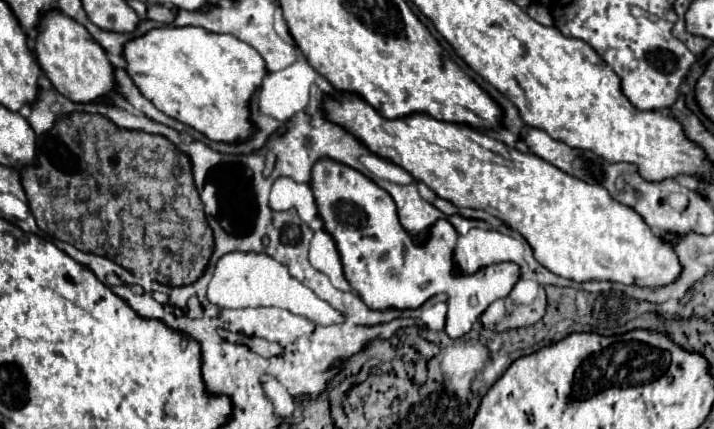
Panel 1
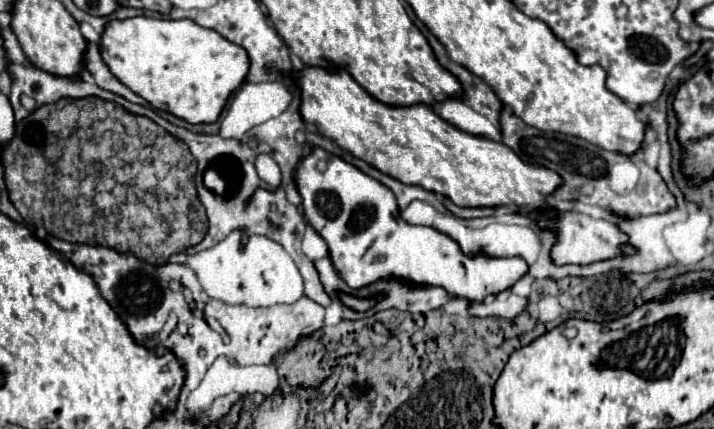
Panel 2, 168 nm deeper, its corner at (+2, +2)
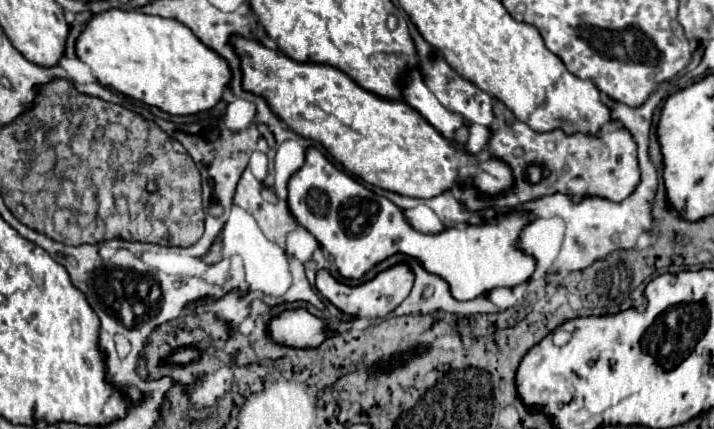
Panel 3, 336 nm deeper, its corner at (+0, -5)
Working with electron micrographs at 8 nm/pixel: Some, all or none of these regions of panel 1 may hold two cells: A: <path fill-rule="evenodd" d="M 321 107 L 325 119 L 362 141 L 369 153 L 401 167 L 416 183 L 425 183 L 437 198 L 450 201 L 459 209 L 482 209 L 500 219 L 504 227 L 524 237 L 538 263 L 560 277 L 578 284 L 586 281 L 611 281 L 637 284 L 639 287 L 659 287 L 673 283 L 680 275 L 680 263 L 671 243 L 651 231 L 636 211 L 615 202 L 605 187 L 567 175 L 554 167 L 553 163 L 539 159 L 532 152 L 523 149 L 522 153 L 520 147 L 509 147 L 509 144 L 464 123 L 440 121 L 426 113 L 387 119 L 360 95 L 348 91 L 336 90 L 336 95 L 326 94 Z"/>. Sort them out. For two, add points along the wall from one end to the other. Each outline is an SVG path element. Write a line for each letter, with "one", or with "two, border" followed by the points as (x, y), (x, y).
A: one

